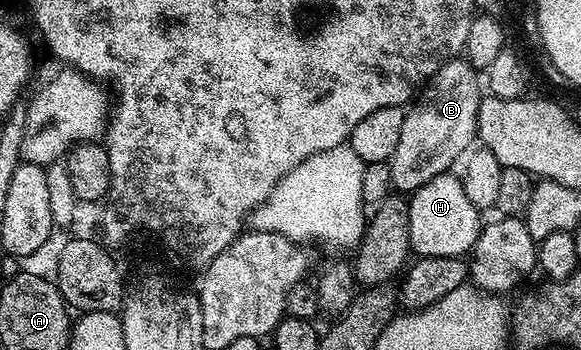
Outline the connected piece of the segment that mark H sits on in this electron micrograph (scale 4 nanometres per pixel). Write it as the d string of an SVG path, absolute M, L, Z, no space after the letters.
M447 172L428 180L409 195L410 249L418 258L456 258L473 251L474 241L482 233L484 225L480 211L464 192L464 184L453 172Z

